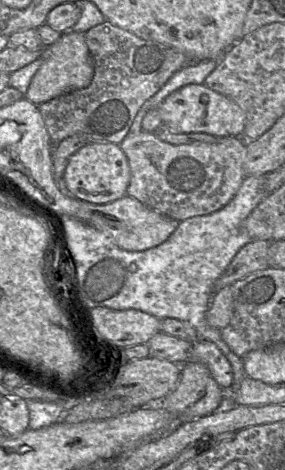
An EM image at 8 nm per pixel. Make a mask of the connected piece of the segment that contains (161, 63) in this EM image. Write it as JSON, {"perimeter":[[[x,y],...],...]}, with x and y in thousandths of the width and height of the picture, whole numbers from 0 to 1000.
{"perimeter":[[[382,45],[316,60],[295,74],[330,136],[319,177],[133,223],[186,311],[256,287],[295,291],[302,302],[421,306],[495,226],[614,153],[677,132],[607,100],[505,85]]]}

